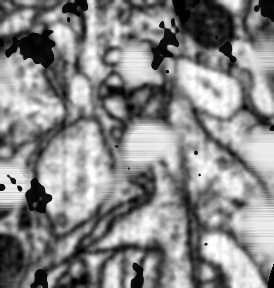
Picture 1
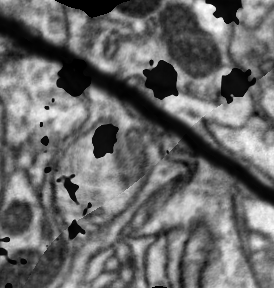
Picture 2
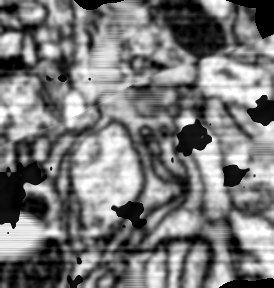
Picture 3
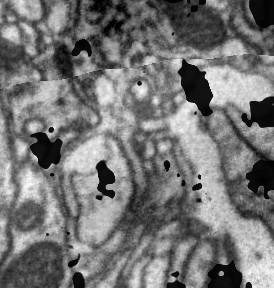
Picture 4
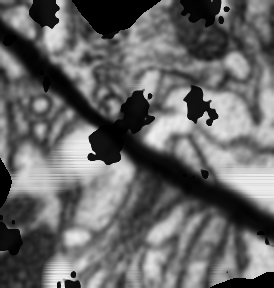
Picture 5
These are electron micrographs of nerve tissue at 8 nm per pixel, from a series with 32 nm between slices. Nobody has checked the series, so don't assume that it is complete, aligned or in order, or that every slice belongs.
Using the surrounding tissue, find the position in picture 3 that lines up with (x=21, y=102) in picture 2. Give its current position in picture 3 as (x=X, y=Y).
(x=1, y=119)

